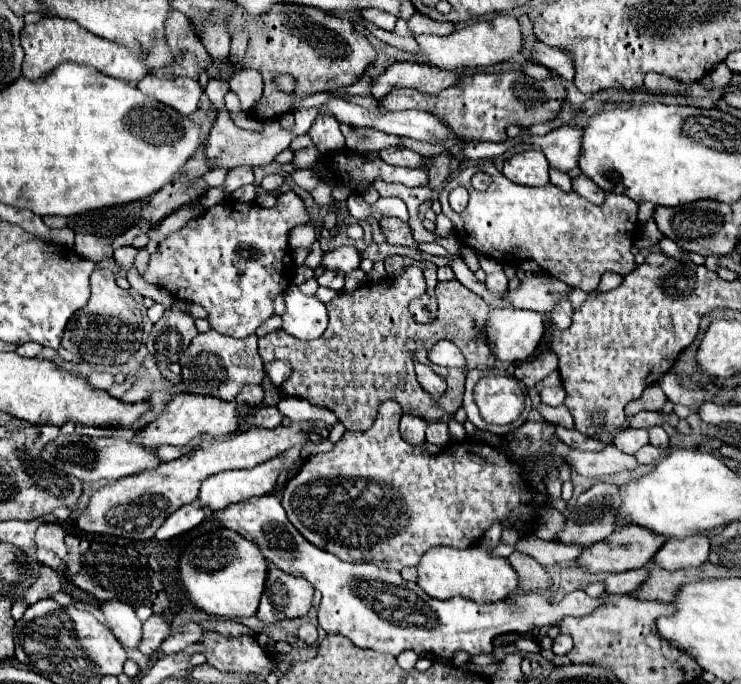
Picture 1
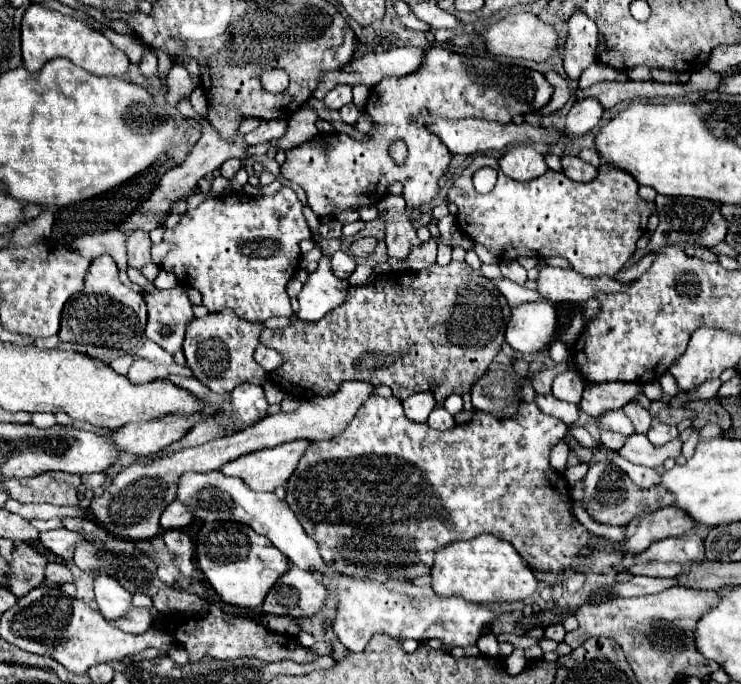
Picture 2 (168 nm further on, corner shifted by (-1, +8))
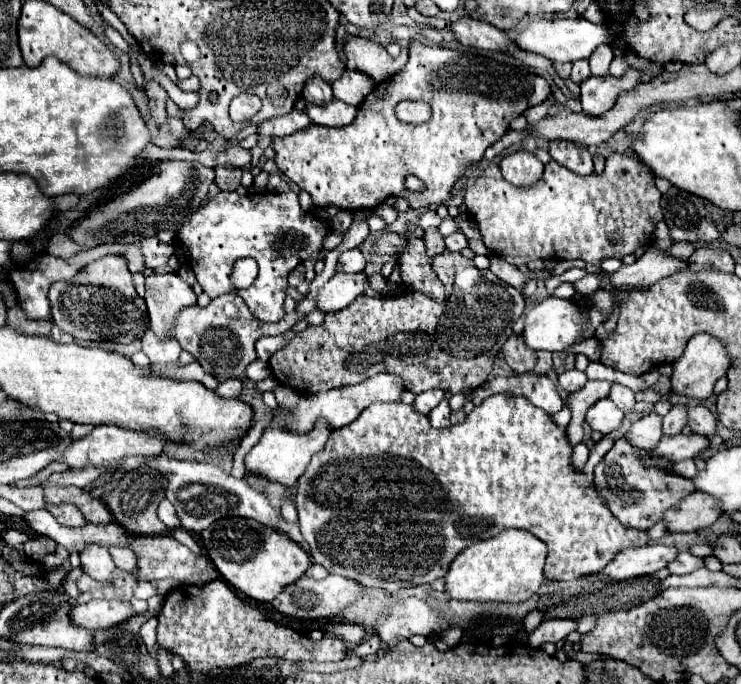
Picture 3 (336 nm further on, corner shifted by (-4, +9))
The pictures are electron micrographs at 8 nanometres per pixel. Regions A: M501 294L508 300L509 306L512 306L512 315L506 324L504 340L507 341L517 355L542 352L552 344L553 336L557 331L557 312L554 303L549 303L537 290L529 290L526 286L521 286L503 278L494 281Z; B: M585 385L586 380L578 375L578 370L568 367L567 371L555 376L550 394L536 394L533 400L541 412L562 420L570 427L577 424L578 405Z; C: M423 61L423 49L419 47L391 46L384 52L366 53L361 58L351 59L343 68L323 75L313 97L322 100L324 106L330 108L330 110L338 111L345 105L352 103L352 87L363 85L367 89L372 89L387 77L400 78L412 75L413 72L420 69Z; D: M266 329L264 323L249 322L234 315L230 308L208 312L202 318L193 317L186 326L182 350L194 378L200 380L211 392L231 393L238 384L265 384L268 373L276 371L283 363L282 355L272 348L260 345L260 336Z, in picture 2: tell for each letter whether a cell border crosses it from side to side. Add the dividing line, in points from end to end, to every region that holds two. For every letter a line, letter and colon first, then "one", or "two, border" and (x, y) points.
A: two, border (545, 299), (527, 301), (512, 307)
B: two, border (551, 393), (561, 400), (577, 405)
C: two, border (351, 87), (347, 83), (339, 83), (331, 88), (322, 99)
D: two, border (259, 345), (253, 350), (252, 355), (267, 373)

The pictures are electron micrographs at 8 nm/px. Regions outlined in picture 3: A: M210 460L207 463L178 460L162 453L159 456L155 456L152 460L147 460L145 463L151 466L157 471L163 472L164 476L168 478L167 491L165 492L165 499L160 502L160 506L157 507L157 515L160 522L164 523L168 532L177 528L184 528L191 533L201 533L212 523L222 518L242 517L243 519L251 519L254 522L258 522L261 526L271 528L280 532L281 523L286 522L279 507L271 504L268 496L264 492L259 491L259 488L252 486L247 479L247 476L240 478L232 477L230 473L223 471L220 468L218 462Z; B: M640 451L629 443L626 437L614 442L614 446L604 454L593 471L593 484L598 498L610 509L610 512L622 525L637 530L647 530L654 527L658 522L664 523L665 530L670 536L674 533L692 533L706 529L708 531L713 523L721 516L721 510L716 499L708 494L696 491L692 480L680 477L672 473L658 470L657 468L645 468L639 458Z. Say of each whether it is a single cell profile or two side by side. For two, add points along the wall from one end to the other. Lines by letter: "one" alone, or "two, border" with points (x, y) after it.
A: two, border (165, 497), (175, 508), (181, 527)
B: two, border (695, 490), (670, 506), (662, 514), (661, 521)

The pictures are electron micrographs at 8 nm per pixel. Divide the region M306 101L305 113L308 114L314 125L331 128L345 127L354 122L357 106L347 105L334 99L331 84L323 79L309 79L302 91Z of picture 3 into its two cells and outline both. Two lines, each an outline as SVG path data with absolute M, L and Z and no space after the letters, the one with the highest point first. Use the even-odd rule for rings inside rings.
M320 78L309 79L304 86L302 96L307 106L328 106L334 99L331 84L325 83Z
M333 99L328 106L306 106L305 113L308 114L314 125L331 128L345 127L354 122L357 114L357 106L347 105Z

